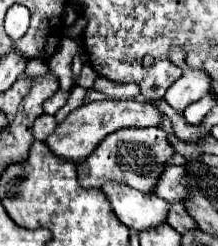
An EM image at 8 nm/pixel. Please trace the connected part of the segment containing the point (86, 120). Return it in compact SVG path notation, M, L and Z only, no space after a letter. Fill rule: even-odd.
M101 100L101 102L85 102L79 108L75 108L59 126L57 130L47 138L47 146L57 154L59 158L81 162L95 150L95 146L111 132L119 128L147 128L147 126L159 126L161 124L161 110L157 110L151 102L137 102L137 100Z

